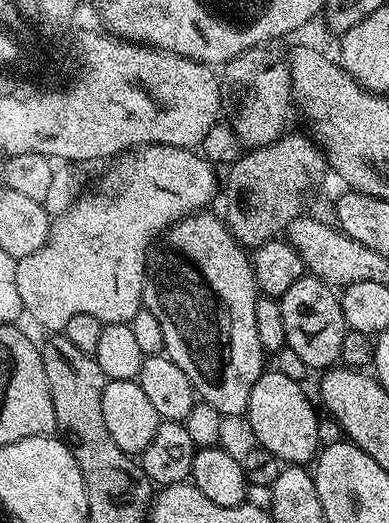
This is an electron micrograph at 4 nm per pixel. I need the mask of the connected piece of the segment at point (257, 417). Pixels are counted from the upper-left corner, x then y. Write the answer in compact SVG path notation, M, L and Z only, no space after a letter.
M276 371L262 372L255 387L251 387L247 416L255 431L257 444L271 451L271 455L278 457L285 465L308 466L319 452L319 416L301 388L302 382L287 379L287 375Z

